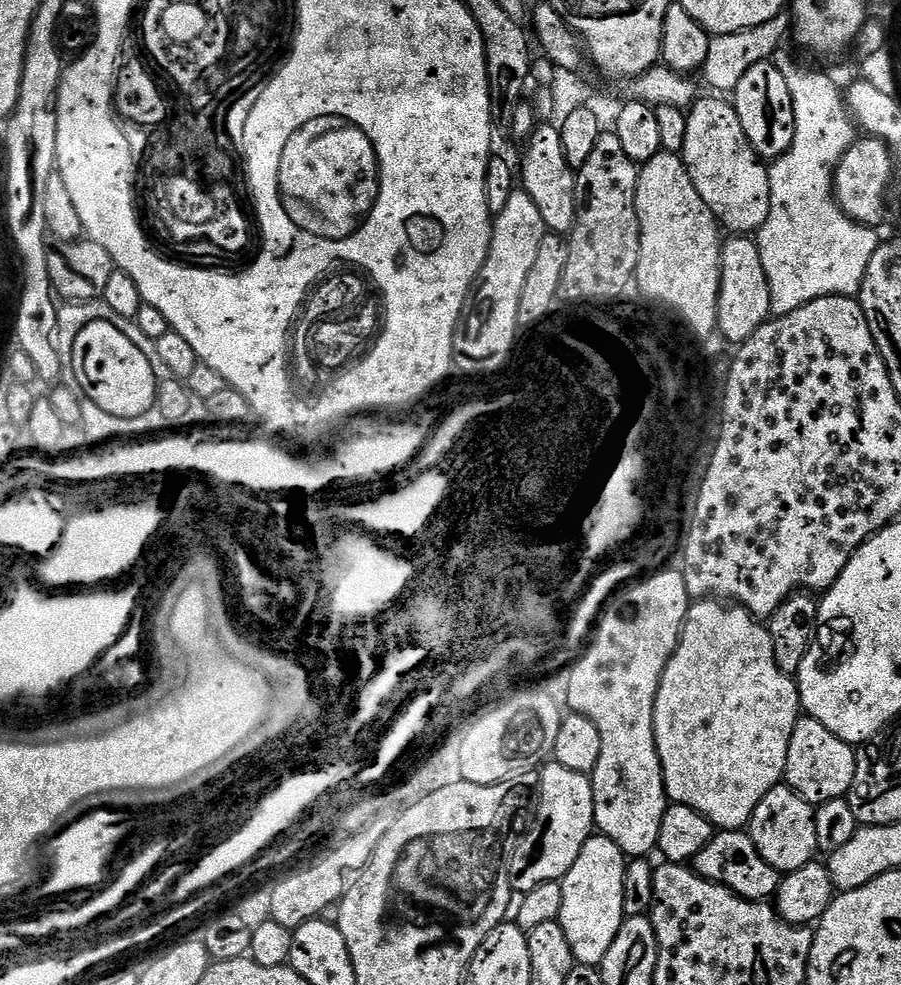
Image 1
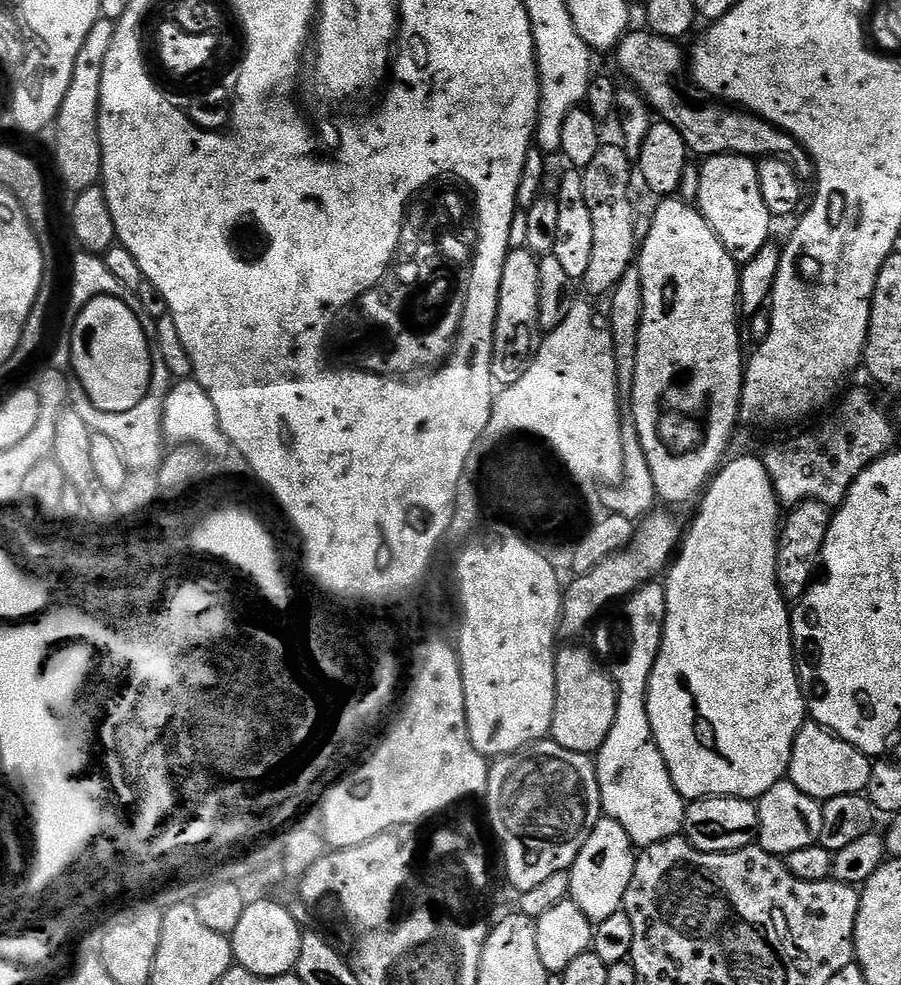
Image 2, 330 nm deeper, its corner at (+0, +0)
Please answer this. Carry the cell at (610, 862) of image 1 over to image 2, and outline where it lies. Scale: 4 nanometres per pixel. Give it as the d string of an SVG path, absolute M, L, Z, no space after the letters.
M607 818L596 821L570 869L570 899L578 906L578 910L582 910L582 914L586 914L586 918L592 921L593 925L597 926L604 919L623 909L630 878L634 878L636 858L633 842L626 834L626 830L622 830L619 822Z

